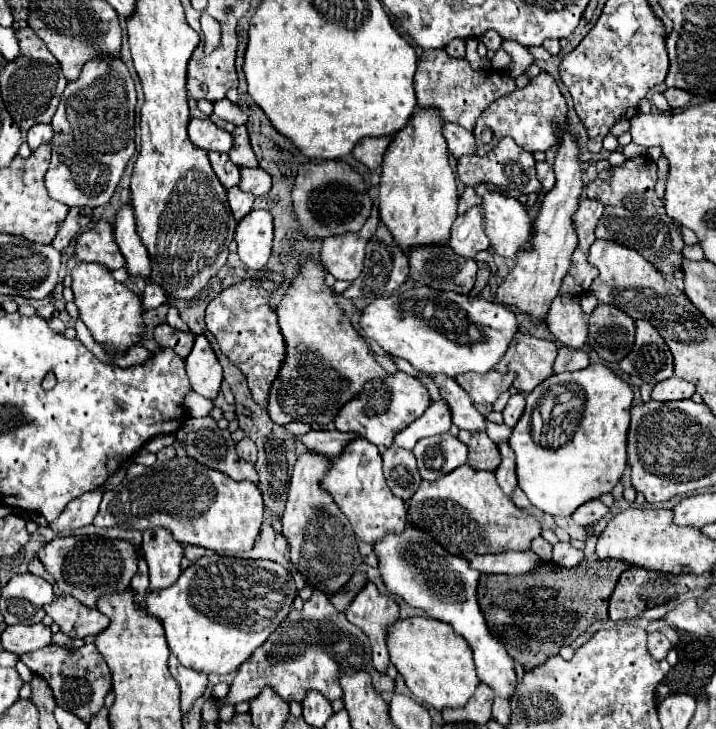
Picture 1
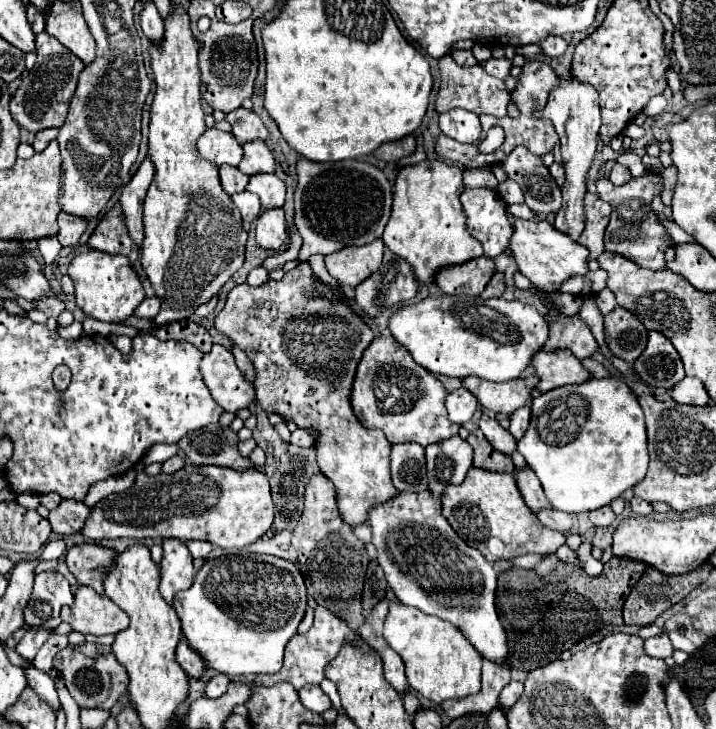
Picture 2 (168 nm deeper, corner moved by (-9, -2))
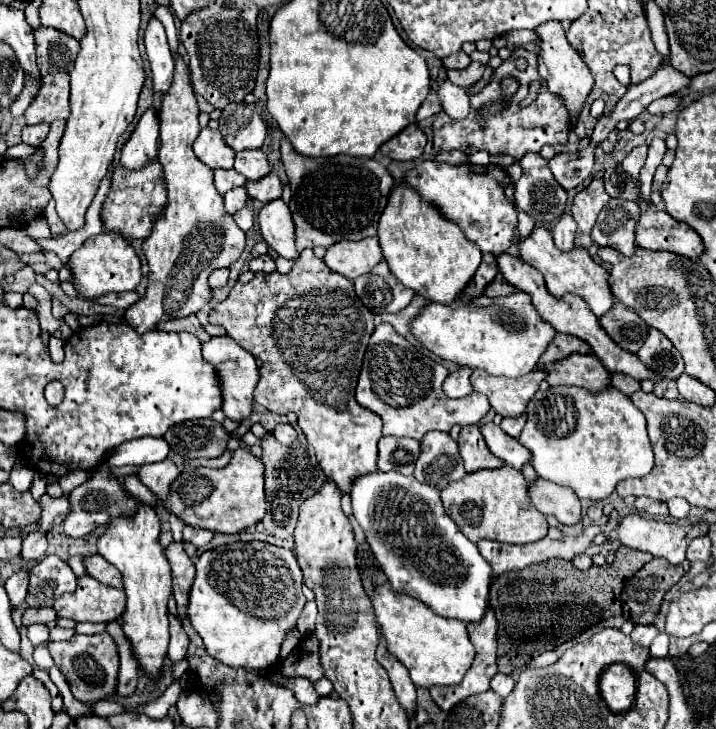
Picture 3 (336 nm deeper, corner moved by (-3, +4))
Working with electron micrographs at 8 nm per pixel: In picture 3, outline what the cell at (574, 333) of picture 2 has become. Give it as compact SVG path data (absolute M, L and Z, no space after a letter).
M558 333L556 339L552 341L552 347L548 347L548 351L540 357L540 369L546 365L546 363L556 363L556 361L562 361L566 357L570 357L572 353L580 353L580 355L588 355L590 353L590 347L588 343L584 343L582 339L576 339L572 335L564 335L564 333Z

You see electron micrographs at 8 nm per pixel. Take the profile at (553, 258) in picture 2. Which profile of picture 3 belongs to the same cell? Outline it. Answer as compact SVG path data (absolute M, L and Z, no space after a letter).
M536 227L532 231L532 235L520 243L520 257L536 267L544 279L546 279L546 287L548 291L554 295L554 297L564 297L566 293L572 293L572 295L578 295L582 297L588 307L592 309L594 315L602 317L606 311L610 311L610 307L614 305L614 295L612 295L612 289L608 285L608 277L610 277L610 271L604 269L602 265L594 263L594 259L588 255L586 249L572 249L568 253L564 251L558 251L556 245L552 243L552 235L548 229L544 227Z

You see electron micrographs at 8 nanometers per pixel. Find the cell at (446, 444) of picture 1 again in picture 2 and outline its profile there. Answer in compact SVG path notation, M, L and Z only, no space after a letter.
M458 435L426 445L428 487L432 493L442 493L452 483L462 483L472 467L472 447Z

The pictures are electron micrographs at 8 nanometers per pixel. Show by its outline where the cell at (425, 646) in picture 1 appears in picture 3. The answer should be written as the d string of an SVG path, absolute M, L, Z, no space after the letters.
M390 583L378 585L372 595L378 627L388 643L388 651L410 671L414 685L430 689L432 685L456 685L464 679L474 659L466 623L460 619L442 617L420 599L412 599L402 591L394 591Z

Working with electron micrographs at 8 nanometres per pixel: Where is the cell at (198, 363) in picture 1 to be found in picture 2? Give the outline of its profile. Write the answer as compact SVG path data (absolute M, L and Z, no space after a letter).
M212 345L212 351L200 361L200 373L214 401L224 407L224 411L236 413L252 403L254 387L244 381L232 353L226 347Z

